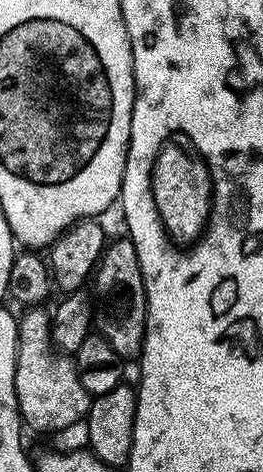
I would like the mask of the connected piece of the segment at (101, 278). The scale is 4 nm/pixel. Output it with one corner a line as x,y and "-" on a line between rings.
130,237
112,238
106,244
101,262
93,272
95,291
103,298
103,311
107,316
98,320
97,331
113,345
120,360
138,360
143,351
143,334
147,328
147,298
145,281
141,277
141,261
137,261
137,249
133,249

